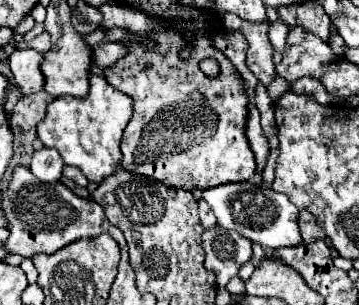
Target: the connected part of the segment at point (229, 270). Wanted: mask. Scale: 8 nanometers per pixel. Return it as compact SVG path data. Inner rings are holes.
M221 226L207 228L201 234L201 244L205 250L205 268L217 276L217 286L225 286L233 276L237 276L241 264L251 258L253 246L241 234Z

